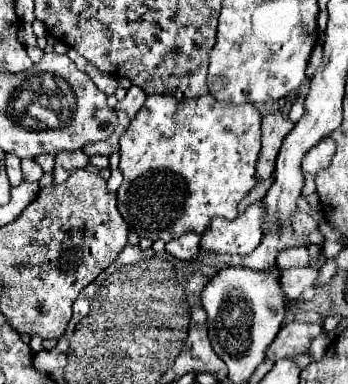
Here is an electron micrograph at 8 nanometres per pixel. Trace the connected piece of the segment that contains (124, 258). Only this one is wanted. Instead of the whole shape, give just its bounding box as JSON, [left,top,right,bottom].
[110,245,142,269]

